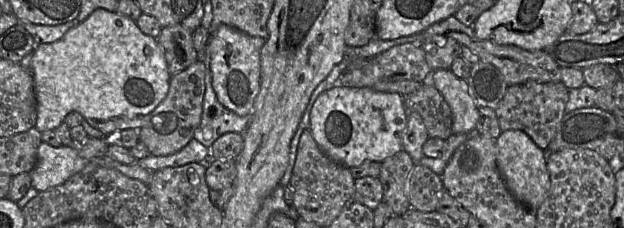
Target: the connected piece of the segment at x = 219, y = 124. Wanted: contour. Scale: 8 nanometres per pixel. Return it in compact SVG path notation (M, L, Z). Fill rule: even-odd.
M205 50L205 85L203 99L203 112L199 127L194 133L194 139L210 148L211 145L223 134L229 132L240 133L245 139L246 129L250 125L252 114L240 116L225 108L218 100L212 86L211 56Z

